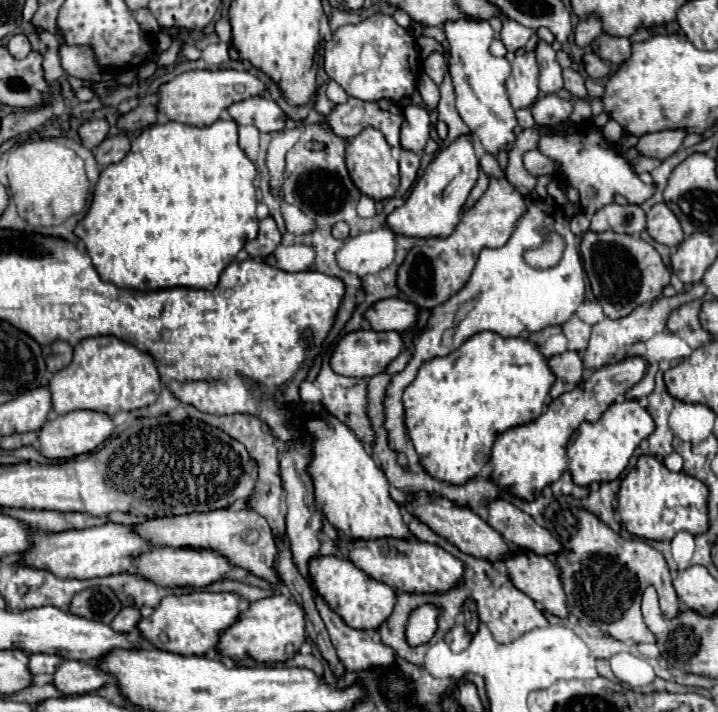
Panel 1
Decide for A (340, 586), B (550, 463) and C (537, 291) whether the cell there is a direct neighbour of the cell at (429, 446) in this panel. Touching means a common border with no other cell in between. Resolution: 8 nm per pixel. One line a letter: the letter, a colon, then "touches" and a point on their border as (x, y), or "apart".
A: apart
B: touches (517, 425)
C: touches (449, 353)

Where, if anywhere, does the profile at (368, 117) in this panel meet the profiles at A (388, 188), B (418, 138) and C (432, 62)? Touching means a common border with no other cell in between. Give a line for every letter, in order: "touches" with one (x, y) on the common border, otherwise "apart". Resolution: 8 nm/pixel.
A: touches (379, 131)
B: touches (399, 128)
C: apart

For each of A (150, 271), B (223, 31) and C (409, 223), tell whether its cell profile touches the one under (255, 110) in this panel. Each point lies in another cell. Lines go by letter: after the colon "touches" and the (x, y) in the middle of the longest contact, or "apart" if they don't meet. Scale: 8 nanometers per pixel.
A: touches (234, 120)
B: apart
C: apart

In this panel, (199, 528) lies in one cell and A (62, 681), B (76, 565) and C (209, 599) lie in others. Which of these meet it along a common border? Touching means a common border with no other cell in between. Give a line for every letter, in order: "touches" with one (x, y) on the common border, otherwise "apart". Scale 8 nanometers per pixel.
A: apart
B: touches (140, 535)
C: apart

